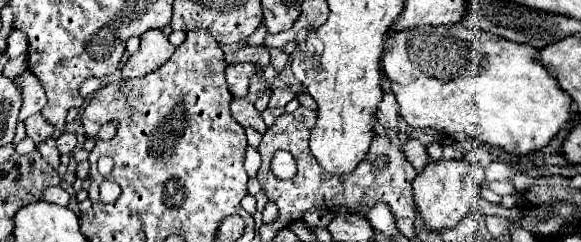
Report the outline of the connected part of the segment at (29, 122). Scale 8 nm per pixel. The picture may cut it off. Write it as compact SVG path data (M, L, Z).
M33 114L25 120L25 128L27 128L27 136L33 142L43 142L45 138L51 138L55 132L53 124L47 124L47 120L43 120L43 114Z

